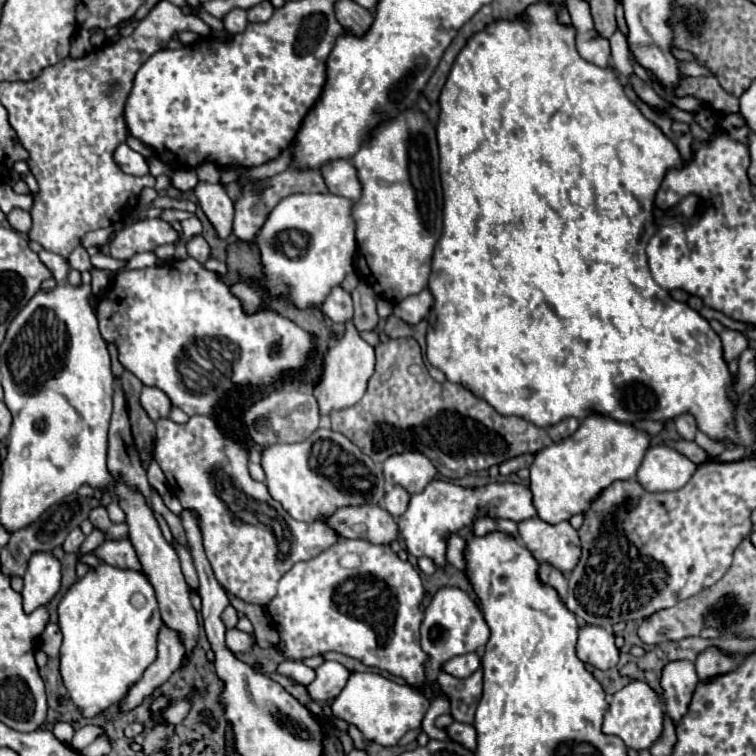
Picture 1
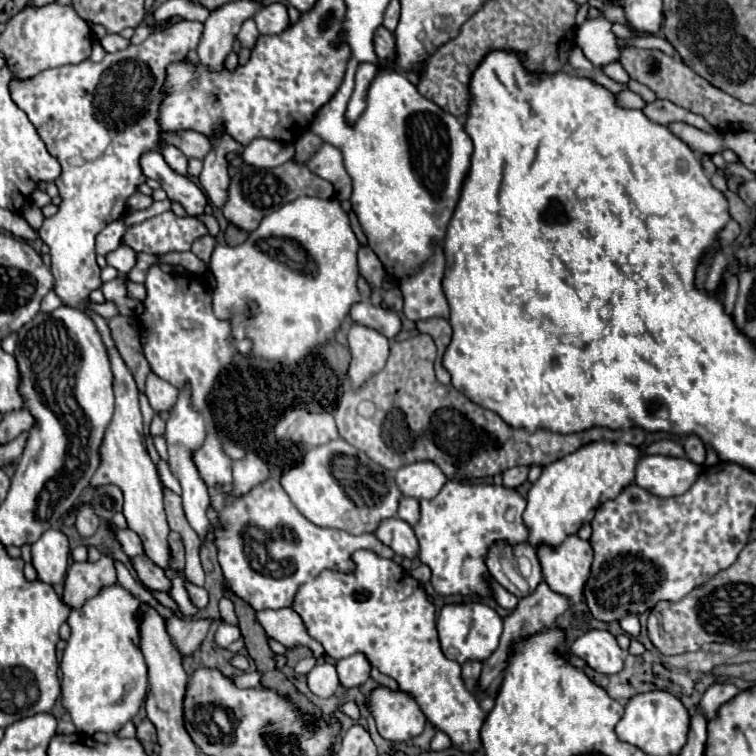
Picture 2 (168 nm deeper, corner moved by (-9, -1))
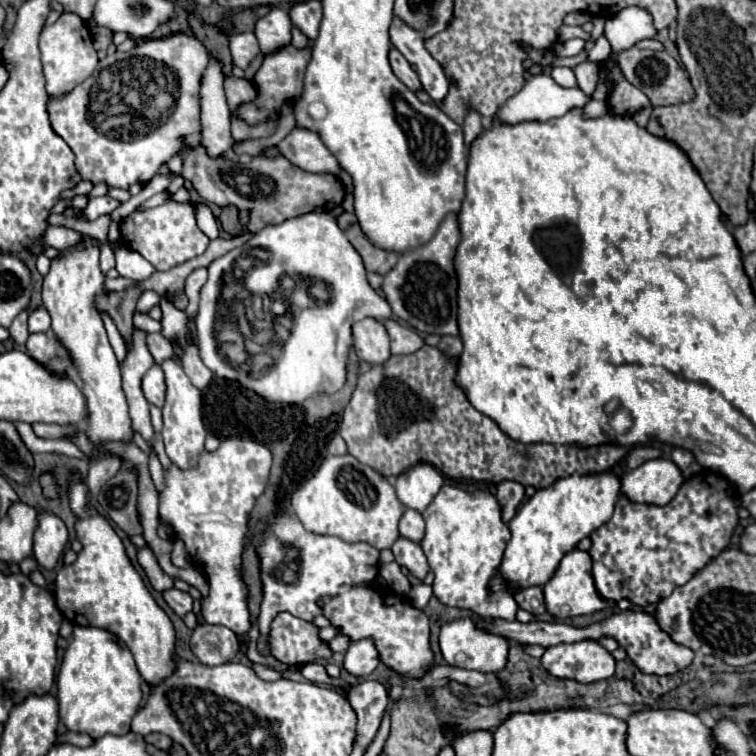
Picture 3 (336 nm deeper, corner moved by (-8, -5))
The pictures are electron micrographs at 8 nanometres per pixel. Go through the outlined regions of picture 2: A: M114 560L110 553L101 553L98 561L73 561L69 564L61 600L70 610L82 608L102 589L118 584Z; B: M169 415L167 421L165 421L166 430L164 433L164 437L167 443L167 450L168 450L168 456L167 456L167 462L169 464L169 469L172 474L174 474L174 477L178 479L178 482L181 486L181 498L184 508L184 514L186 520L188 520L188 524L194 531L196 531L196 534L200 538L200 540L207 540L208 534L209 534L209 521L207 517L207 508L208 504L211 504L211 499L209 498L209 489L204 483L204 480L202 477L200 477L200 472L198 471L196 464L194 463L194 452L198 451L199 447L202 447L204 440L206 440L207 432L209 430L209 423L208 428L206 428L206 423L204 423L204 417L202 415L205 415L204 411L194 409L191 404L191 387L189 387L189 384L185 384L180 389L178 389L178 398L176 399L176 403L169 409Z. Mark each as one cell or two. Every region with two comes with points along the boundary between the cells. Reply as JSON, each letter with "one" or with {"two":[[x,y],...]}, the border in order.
{"A":"one","B":"one"}

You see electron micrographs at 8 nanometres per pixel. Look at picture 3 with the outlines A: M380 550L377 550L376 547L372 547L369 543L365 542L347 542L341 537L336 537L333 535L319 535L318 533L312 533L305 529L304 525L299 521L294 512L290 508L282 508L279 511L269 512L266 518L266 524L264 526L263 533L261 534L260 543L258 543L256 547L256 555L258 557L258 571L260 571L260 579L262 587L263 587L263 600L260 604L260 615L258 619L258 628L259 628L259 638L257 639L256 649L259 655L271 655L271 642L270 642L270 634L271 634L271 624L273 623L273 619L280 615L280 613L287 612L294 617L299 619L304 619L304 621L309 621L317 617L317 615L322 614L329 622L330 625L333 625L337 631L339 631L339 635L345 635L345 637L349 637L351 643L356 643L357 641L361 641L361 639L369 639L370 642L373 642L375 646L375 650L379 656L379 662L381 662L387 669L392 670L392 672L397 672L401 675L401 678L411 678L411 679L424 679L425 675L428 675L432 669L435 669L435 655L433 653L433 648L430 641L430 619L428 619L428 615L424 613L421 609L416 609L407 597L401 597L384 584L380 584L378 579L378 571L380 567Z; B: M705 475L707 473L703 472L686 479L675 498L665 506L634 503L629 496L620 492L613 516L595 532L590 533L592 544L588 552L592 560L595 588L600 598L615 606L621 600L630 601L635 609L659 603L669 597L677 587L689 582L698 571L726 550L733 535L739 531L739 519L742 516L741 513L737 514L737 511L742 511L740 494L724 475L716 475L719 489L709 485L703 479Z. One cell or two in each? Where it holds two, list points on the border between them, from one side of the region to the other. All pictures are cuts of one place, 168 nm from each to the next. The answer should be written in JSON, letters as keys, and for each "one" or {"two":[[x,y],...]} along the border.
{"A":{"two":[[376,580],[341,584],[327,599],[321,597],[316,602],[322,613]]},"B":"one"}

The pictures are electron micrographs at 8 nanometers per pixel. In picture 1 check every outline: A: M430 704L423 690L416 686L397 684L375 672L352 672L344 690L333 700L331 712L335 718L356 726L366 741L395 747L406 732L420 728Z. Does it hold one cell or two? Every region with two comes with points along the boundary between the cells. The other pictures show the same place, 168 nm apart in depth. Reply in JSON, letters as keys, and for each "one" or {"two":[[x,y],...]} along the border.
{"A":"one"}

